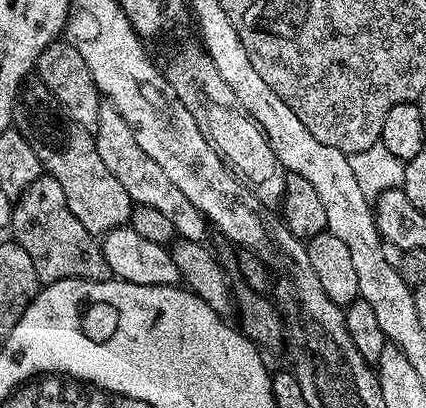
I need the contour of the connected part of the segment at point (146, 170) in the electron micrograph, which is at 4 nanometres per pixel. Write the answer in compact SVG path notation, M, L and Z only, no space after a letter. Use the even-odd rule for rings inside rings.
M102 107L101 117L97 119L95 139L99 158L103 158L103 166L107 166L107 170L111 170L111 174L115 174L115 178L119 178L123 190L127 190L134 205L154 207L160 213L167 215L174 223L176 235L184 240L204 241L206 239L207 221L201 211L195 206L191 206L191 202L187 202L187 198L183 198L179 186L175 186L175 182L171 182L171 178L167 178L167 174L163 174L163 170L159 170L159 166L155 166L155 162L151 162L151 158L147 158L147 154L143 154L139 142L133 140L131 126L127 126L127 122L123 122L123 118L113 107Z

